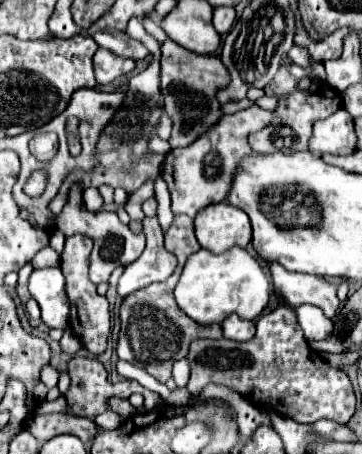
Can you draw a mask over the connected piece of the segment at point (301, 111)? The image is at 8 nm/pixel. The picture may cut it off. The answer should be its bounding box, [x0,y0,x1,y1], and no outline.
[251,58,341,154]

